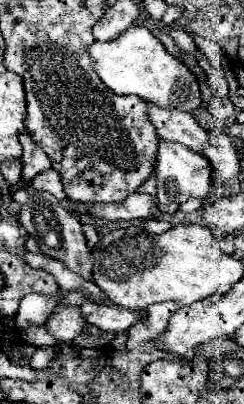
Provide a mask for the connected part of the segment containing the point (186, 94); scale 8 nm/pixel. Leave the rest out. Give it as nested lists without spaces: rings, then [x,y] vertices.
[[[130,26],[114,40],[92,44],[88,52],[94,60],[98,76],[116,94],[136,94],[146,102],[156,102],[158,106],[176,106],[188,112],[194,112],[202,104],[196,76],[144,26]]]

